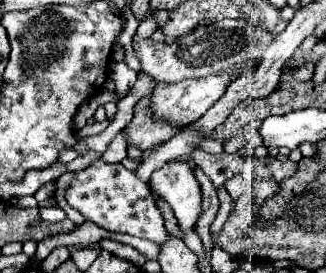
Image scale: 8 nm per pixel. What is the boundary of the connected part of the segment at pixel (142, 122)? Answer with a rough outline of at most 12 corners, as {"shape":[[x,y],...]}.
{"shape":[[151,95],[139,99],[125,127],[129,145],[149,151],[185,127],[153,121]]}

